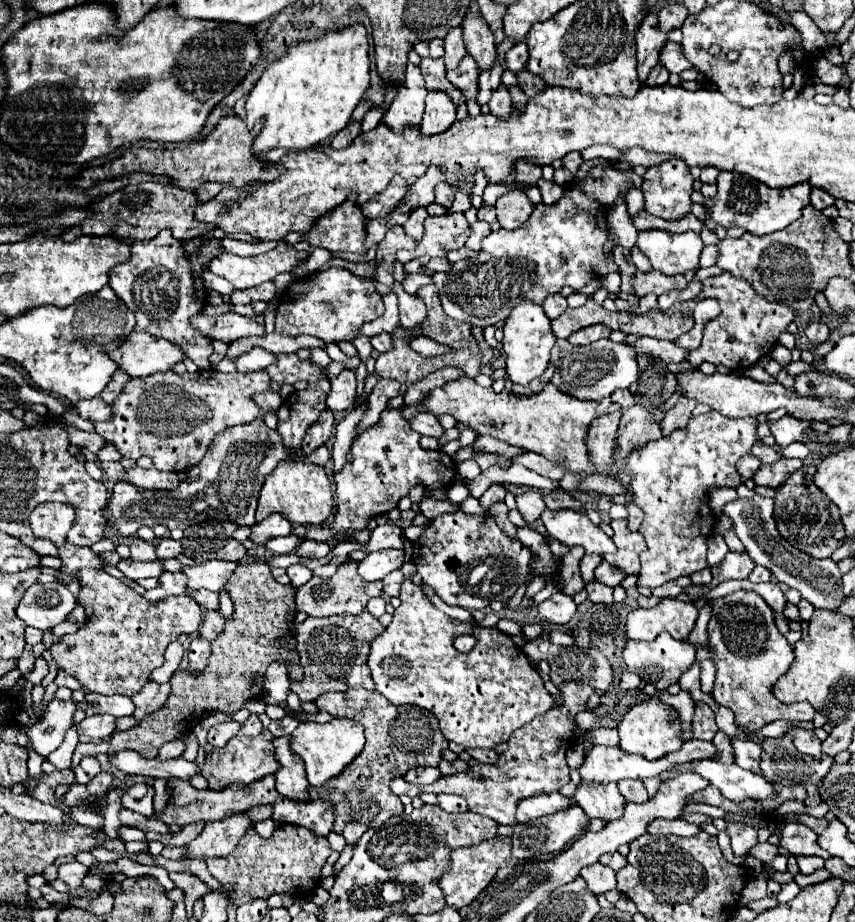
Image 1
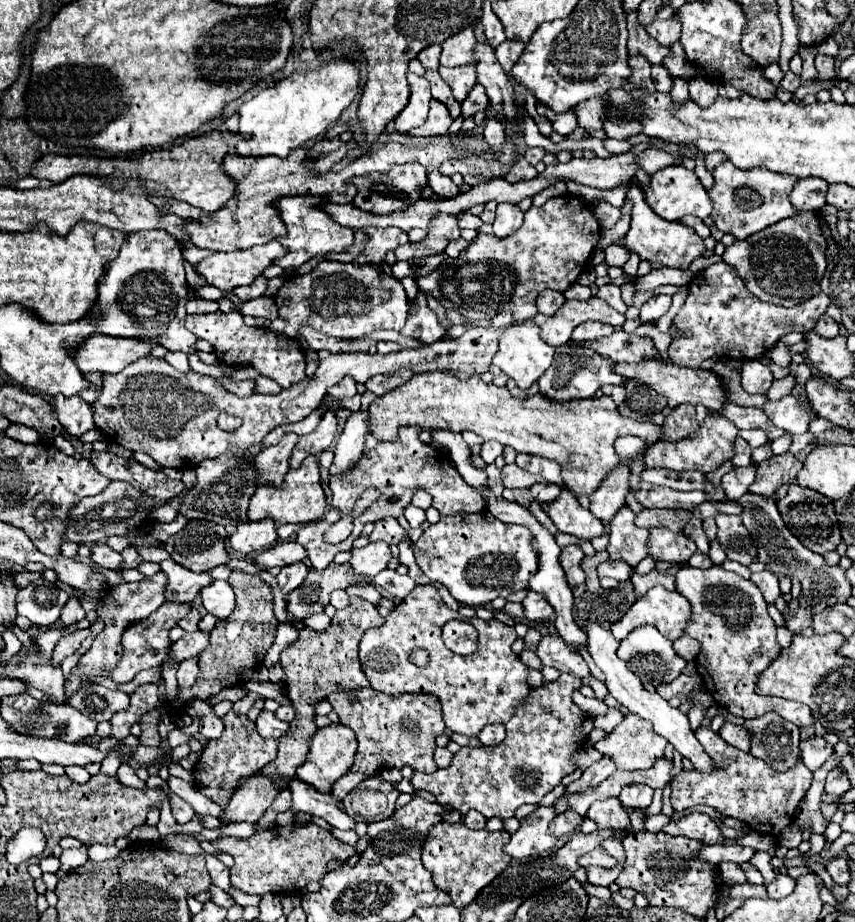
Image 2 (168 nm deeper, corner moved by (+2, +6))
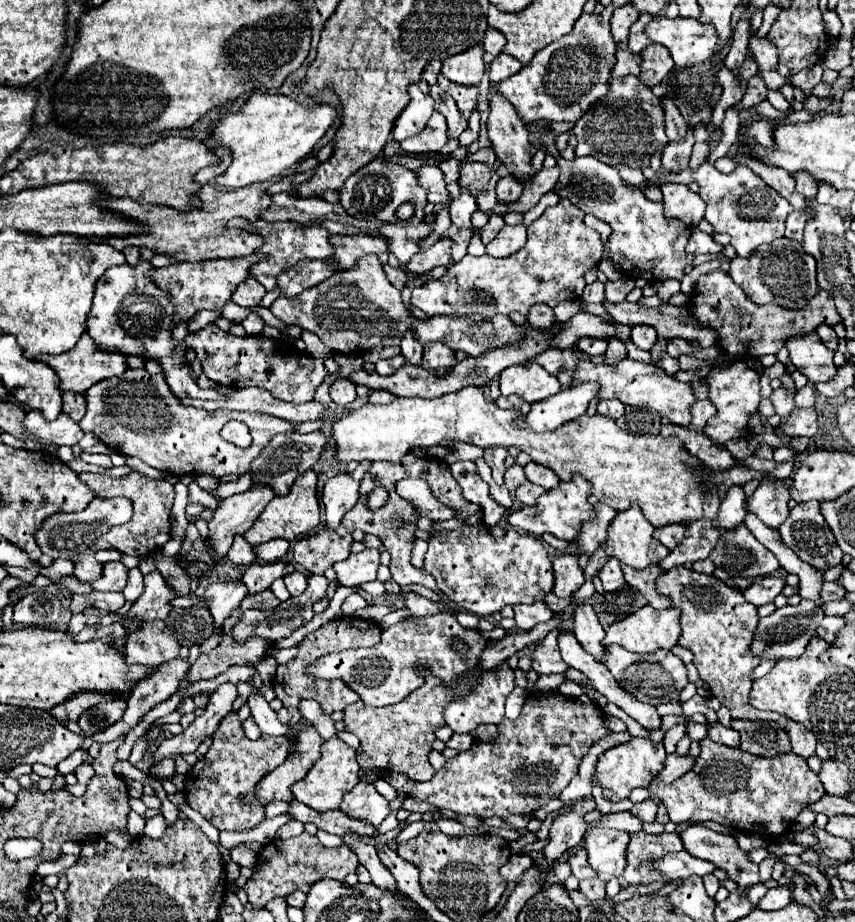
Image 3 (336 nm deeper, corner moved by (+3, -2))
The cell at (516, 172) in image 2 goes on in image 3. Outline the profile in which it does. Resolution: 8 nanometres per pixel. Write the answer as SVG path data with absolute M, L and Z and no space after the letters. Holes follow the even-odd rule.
M511 175L501 177L501 179L497 181L495 193L497 193L497 201L515 203L515 201L521 197L521 193L523 193L523 183L517 181L517 179L511 177Z

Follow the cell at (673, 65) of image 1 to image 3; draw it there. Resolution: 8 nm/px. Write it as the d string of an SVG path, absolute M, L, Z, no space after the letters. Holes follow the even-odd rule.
M617 43L617 65L613 67L613 77L637 75L639 73L639 55L627 51L627 43Z

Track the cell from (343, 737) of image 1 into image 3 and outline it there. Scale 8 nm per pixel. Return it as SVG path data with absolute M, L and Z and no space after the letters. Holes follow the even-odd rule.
M333 737L323 743L321 747L321 759L311 767L311 771L305 775L303 781L297 781L291 787L291 793L297 801L303 805L315 809L315 811L329 811L329 809L339 809L343 795L353 789L359 783L359 763L355 757L355 751L343 743L339 737Z

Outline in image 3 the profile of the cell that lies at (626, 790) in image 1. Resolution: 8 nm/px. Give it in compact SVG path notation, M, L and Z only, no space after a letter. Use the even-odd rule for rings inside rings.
M647 799L647 801L635 803L633 809L631 809L631 813L635 817L639 817L643 823L653 823L655 821L655 815L657 815L657 805L651 799Z

